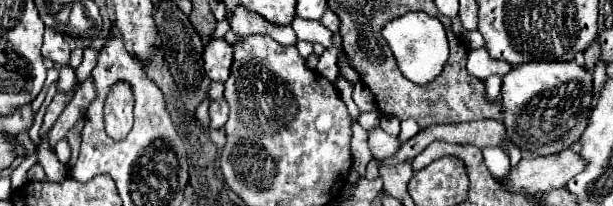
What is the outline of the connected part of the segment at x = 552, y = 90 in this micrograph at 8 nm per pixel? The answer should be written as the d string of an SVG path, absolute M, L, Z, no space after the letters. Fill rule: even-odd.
M576 61L522 63L502 77L500 99L506 137L530 155L554 155L578 141L588 125L592 77Z

